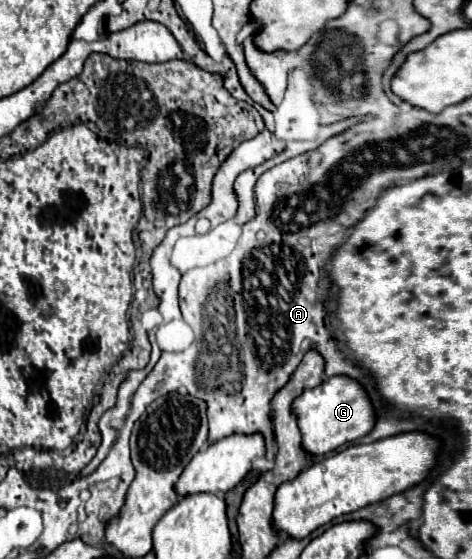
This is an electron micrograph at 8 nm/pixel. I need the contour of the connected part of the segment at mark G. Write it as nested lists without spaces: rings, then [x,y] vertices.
[[[336,375],[324,379],[320,387],[306,389],[292,403],[292,411],[298,417],[298,427],[302,431],[302,447],[312,455],[324,455],[338,449],[344,443],[352,443],[368,435],[376,425],[376,411],[368,391],[358,379]]]

